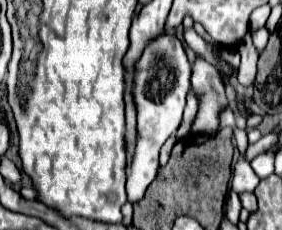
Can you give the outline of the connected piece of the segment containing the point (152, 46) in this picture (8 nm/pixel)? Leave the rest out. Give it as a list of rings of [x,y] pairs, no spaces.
[[[159,35],[155,37],[135,61],[133,73],[133,103],[137,109],[137,145],[135,155],[127,173],[127,195],[131,203],[141,201],[145,189],[155,179],[159,163],[159,149],[163,143],[179,129],[185,109],[185,97],[191,89],[191,63],[185,55],[181,41],[175,35]]]

